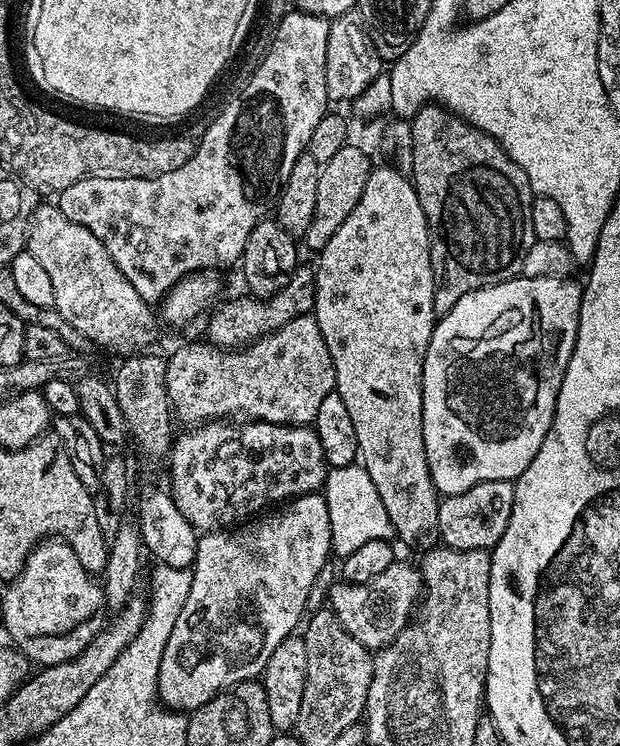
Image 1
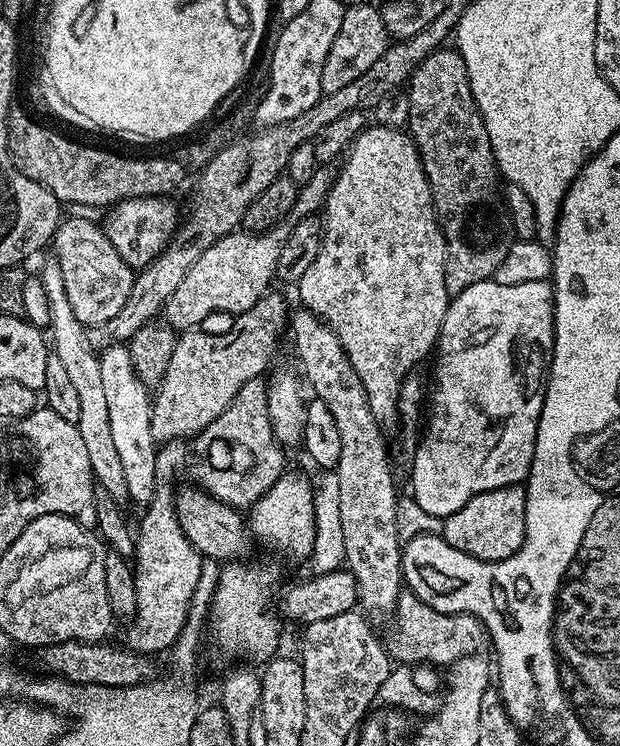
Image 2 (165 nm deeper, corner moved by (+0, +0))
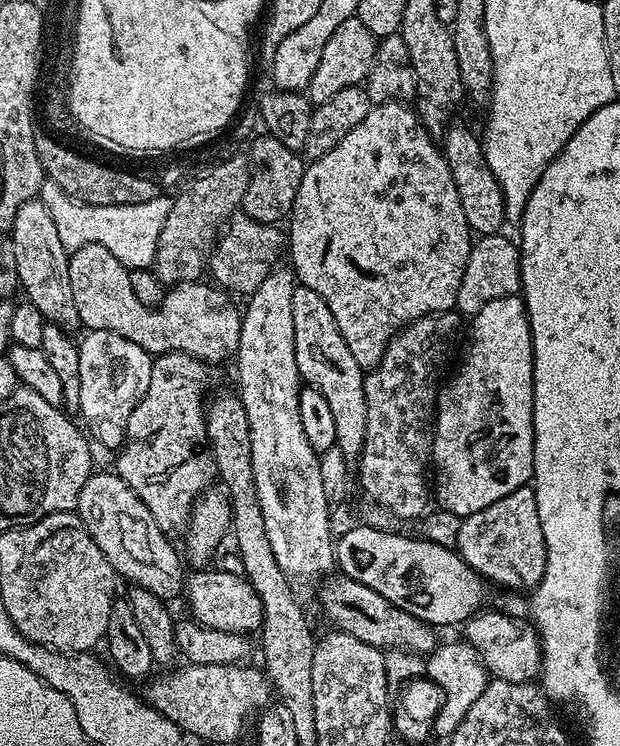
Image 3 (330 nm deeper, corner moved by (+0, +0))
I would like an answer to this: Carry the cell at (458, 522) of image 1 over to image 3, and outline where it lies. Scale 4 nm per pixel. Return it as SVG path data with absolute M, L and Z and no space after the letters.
M535 487L514 490L486 510L463 517L454 548L485 581L493 580L504 588L536 588L546 570L546 538L542 538L542 522L538 522Z

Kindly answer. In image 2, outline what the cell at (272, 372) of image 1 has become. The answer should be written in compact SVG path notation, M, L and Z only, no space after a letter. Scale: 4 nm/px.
M263 379L251 380L238 390L234 402L210 422L210 426L203 428L200 433L191 439L169 440L157 451L156 462L160 470L169 468L172 472L181 472L185 481L204 489L209 495L220 503L227 503L237 510L251 509L278 482L278 478L285 474L284 460L280 457L281 445L276 443L276 436L270 426L268 417L268 389Z

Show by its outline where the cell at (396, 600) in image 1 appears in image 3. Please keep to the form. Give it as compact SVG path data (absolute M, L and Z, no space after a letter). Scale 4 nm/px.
M500 612L477 613L464 626L465 639L480 653L487 673L495 679L508 682L531 683L540 672L543 664L540 634L529 621L515 621Z

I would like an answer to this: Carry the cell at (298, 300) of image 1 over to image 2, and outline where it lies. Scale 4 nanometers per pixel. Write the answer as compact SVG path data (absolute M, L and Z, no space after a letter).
M270 290L261 300L254 302L250 310L239 313L233 320L236 321L229 332L220 332L215 336L205 330L188 330L177 339L174 354L170 354L170 366L166 366L166 374L151 401L150 430L157 442L198 435L203 428L210 426L210 422L214 422L214 418L218 418L218 414L222 414L222 410L226 410L226 406L230 406L230 402L234 402L238 390L242 390L246 382L261 379L269 371L268 363L276 352L276 343L283 332L285 335L290 324L290 307L276 290Z

